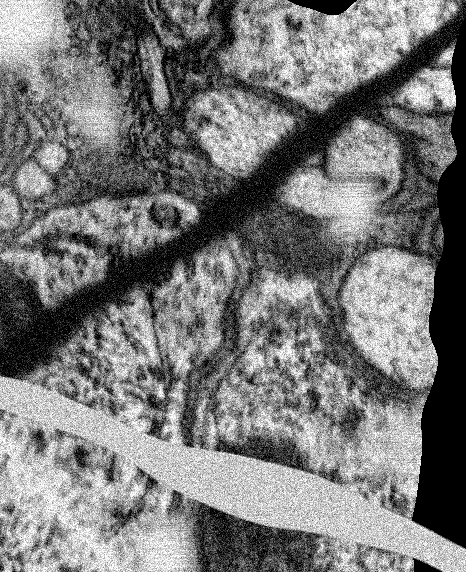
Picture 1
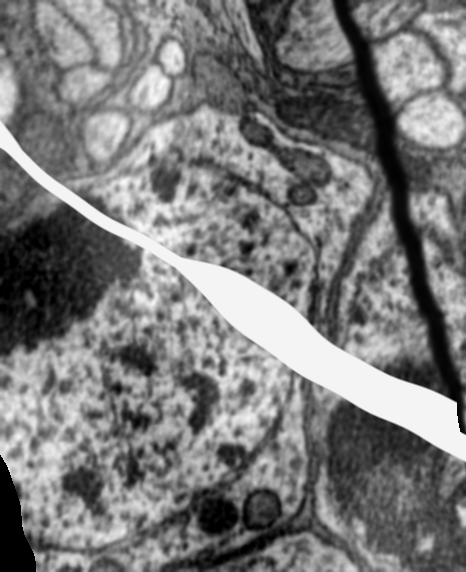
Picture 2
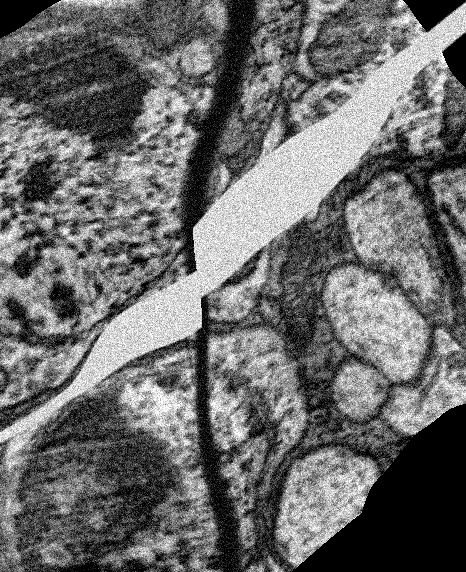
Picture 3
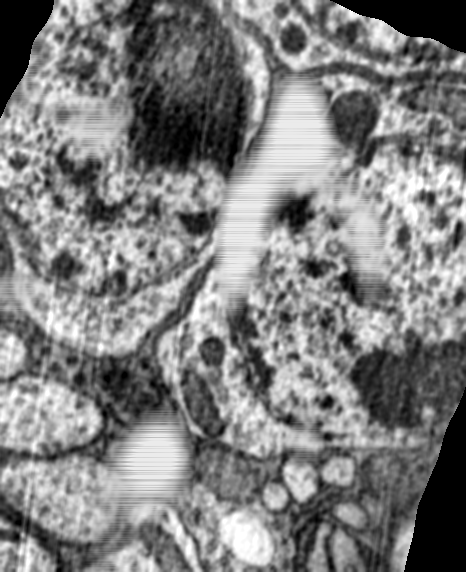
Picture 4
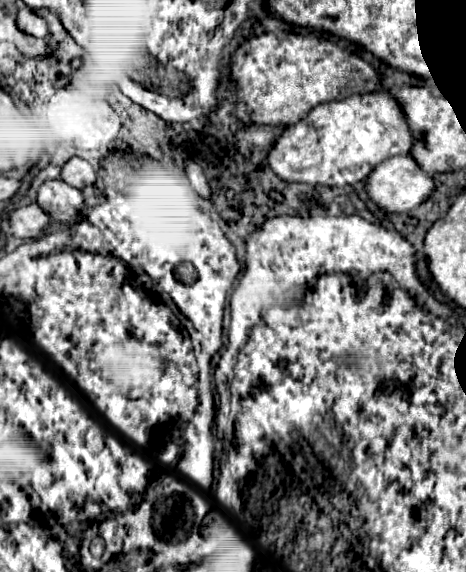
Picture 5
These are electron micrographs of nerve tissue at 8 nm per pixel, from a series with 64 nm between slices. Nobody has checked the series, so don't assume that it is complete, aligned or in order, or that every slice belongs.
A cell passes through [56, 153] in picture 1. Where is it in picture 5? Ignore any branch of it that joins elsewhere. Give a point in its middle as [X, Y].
[81, 174]

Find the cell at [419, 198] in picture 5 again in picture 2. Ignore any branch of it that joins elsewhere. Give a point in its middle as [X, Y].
[432, 121]

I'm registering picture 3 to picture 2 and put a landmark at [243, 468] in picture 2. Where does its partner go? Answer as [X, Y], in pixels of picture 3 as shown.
[13, 343]

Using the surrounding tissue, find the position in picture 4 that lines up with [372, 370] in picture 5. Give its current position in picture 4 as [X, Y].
[80, 191]

